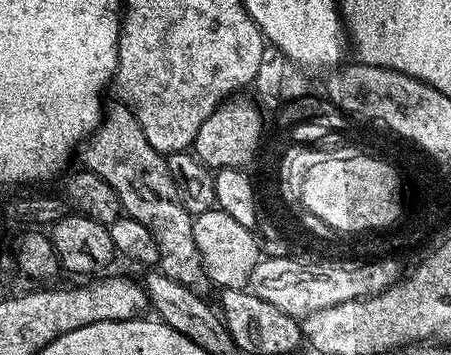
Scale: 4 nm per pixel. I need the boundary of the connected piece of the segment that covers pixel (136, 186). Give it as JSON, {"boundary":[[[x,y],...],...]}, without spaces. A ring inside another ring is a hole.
{"boundary":[[[113,104],[105,107],[102,121],[94,129],[94,133],[82,143],[80,147],[81,165],[91,170],[116,196],[122,205],[122,214],[132,220],[140,220],[152,232],[152,240],[156,240],[158,249],[158,261],[162,273],[168,275],[172,280],[184,284],[192,292],[203,296],[209,295],[212,283],[209,276],[204,272],[204,264],[200,260],[200,254],[196,252],[196,238],[192,236],[194,220],[191,214],[184,208],[180,196],[176,192],[176,184],[168,172],[166,158],[152,144],[148,144],[148,136],[144,136],[144,128],[136,120],[136,116],[124,104]]]}

